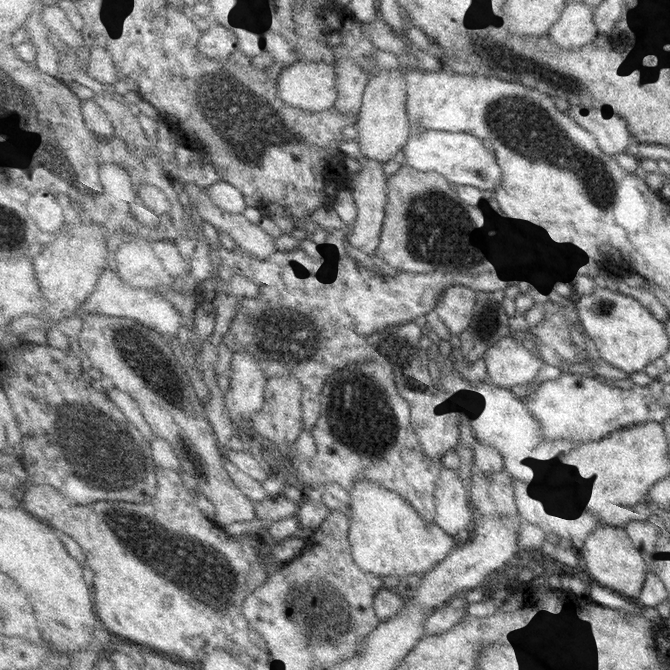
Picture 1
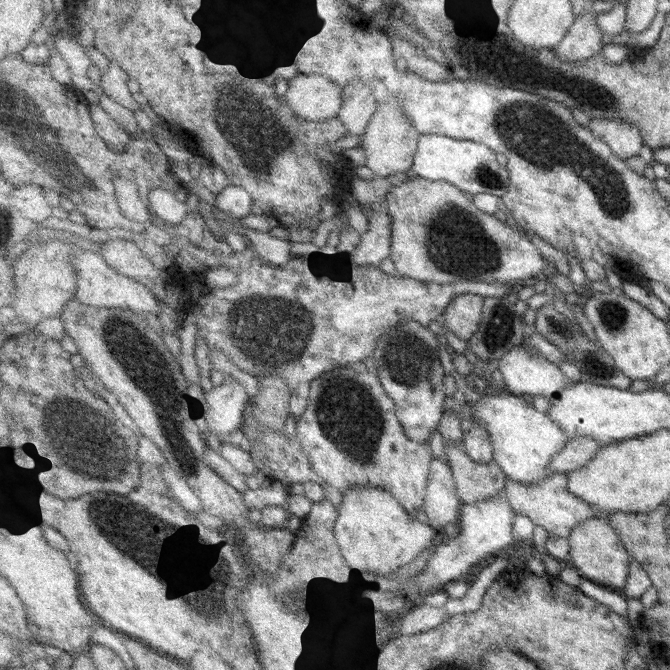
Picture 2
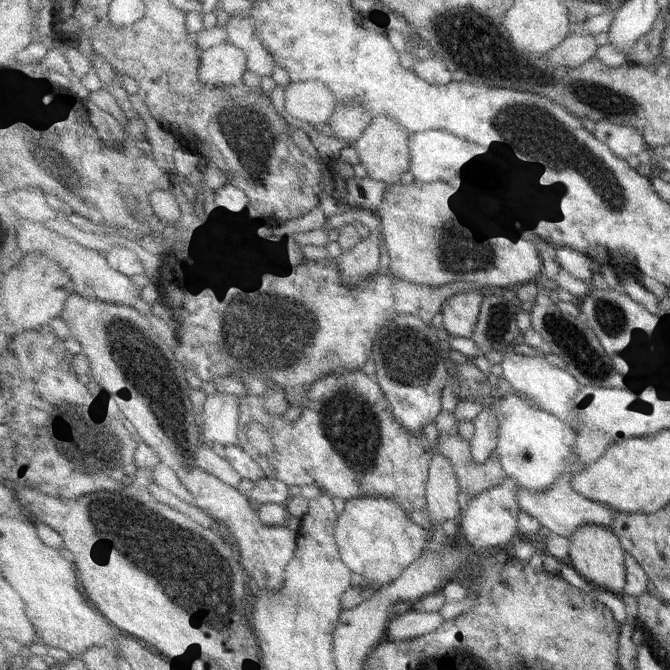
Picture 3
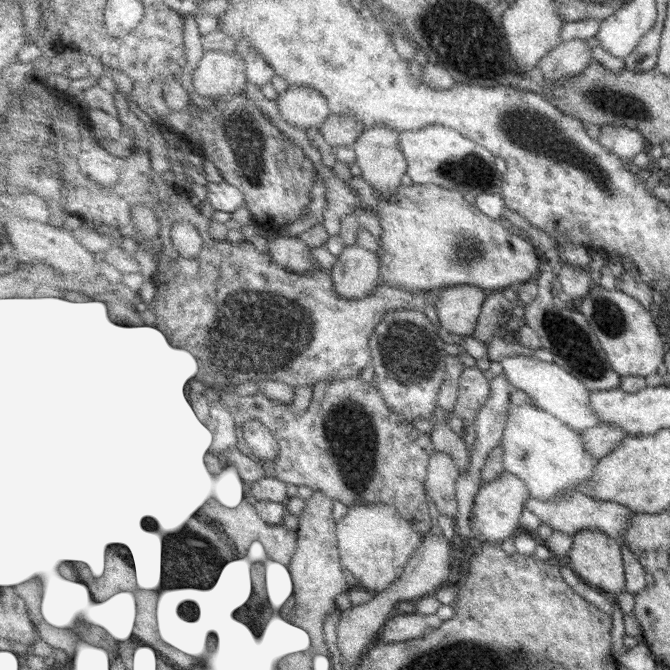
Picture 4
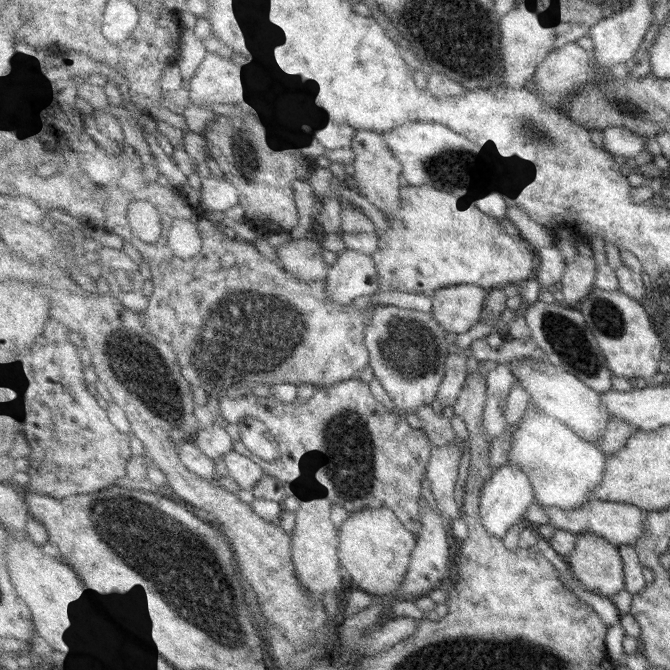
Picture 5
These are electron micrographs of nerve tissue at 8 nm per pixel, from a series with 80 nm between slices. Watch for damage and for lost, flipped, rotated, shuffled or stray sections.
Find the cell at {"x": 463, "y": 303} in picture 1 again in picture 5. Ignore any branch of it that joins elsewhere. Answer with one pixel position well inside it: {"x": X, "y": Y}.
{"x": 458, "y": 309}

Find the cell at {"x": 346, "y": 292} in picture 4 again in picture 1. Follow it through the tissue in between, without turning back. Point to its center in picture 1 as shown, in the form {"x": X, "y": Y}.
{"x": 370, "y": 186}

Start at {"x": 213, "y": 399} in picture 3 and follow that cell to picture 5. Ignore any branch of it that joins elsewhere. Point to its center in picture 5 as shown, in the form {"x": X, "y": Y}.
{"x": 215, "y": 441}

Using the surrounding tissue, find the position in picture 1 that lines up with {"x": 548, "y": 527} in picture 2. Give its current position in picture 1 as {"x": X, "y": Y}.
{"x": 561, "y": 534}

